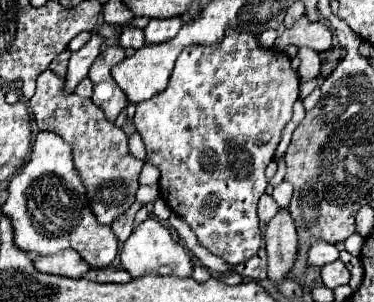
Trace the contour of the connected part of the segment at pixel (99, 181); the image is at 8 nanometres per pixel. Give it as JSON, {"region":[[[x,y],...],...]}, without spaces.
{"region":[[[52,70],[40,72],[36,82],[36,94],[30,98],[34,122],[38,130],[52,130],[72,146],[74,166],[86,188],[86,200],[90,202],[90,210],[96,216],[98,224],[110,224],[116,216],[120,216],[134,204],[138,174],[144,162],[128,152],[124,130],[106,120],[100,106],[96,106],[90,98],[66,92],[64,86],[66,80],[56,76]]]}

